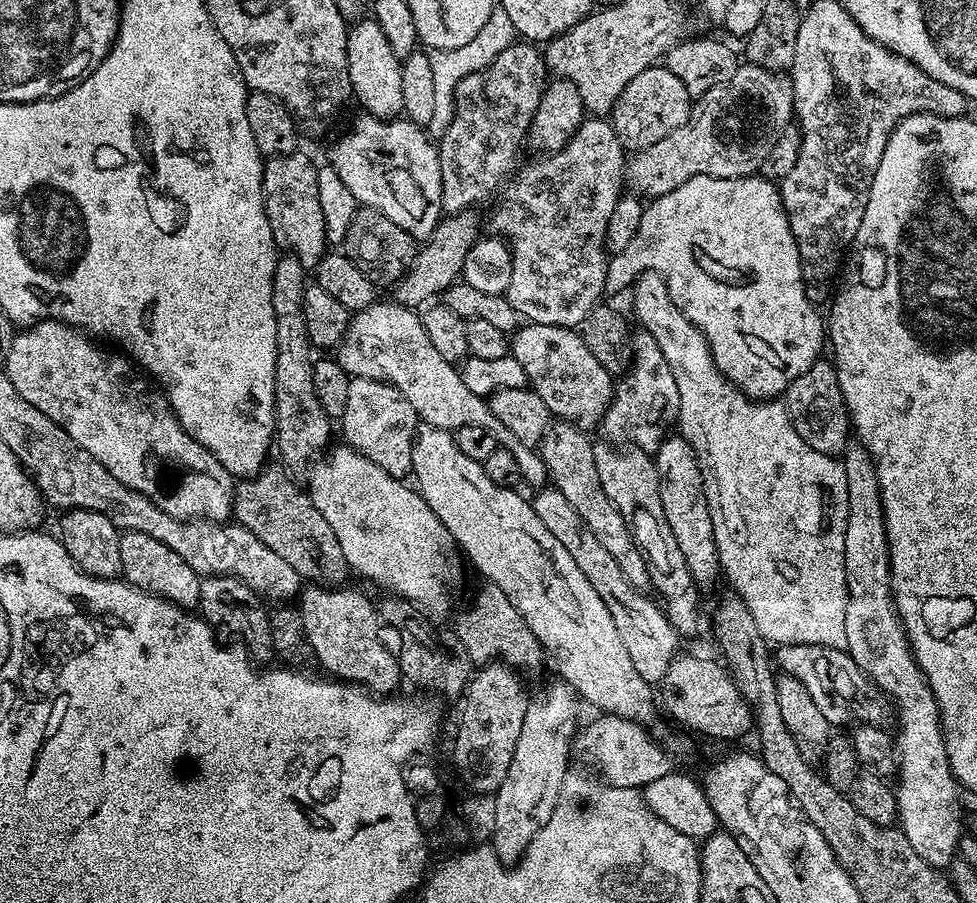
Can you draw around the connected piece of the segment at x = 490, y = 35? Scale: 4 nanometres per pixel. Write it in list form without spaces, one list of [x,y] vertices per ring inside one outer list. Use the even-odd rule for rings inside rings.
[[[497,10],[490,14],[486,26],[482,26],[482,30],[478,30],[478,34],[474,34],[474,38],[470,38],[470,42],[466,42],[465,47],[458,46],[454,50],[431,53],[434,66],[434,118],[430,118],[426,128],[433,137],[443,136],[445,130],[450,126],[452,115],[456,109],[454,93],[458,82],[462,82],[462,78],[466,78],[470,74],[481,72],[483,68],[487,68],[488,64],[494,62],[494,58],[498,54],[502,54],[502,50],[510,47],[516,39],[516,27],[513,26],[503,10]]]

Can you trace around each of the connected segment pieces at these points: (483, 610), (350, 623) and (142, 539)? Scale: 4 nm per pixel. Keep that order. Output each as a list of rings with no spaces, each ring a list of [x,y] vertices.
[[[484,582],[476,592],[472,605],[456,620],[454,631],[457,638],[464,642],[464,649],[468,659],[473,665],[483,666],[493,662],[503,662],[517,669],[536,668],[545,663],[546,653],[544,647],[534,638],[530,626],[518,614],[516,607],[498,590],[498,586]]]
[[[308,586],[298,598],[298,611],[315,663],[320,663],[328,671],[325,673],[349,684],[358,684],[373,694],[392,694],[399,689],[396,687],[402,684],[402,677],[394,651],[398,633],[382,619],[375,603],[371,604],[352,586]]]
[[[124,532],[120,538],[122,550],[122,576],[127,583],[141,588],[144,592],[153,592],[164,600],[174,602],[180,608],[195,609],[200,602],[201,576],[190,570],[186,558],[182,554],[174,554],[166,542],[158,542],[158,538],[150,538],[150,534],[141,532]]]

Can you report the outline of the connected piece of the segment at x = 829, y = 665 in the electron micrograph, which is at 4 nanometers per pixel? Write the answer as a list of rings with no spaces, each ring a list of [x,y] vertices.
[[[814,643],[785,644],[775,649],[774,660],[781,673],[796,676],[798,682],[802,682],[806,690],[810,690],[814,706],[818,706],[818,710],[826,714],[829,725],[844,724],[851,716],[853,721],[862,724],[883,725],[884,719],[890,716],[888,697],[843,647]]]

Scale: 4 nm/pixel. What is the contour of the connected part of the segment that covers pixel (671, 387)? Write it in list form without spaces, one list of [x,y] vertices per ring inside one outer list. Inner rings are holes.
[[[643,330],[637,331],[630,340],[630,365],[632,369],[624,376],[624,381],[615,385],[612,393],[612,405],[604,415],[602,432],[607,439],[617,446],[631,446],[633,449],[649,454],[655,453],[656,448],[669,435],[670,426],[673,427],[679,418],[678,385],[674,382],[674,375],[670,372],[670,362],[666,362],[666,354],[658,350],[658,342],[650,338],[650,334]]]

